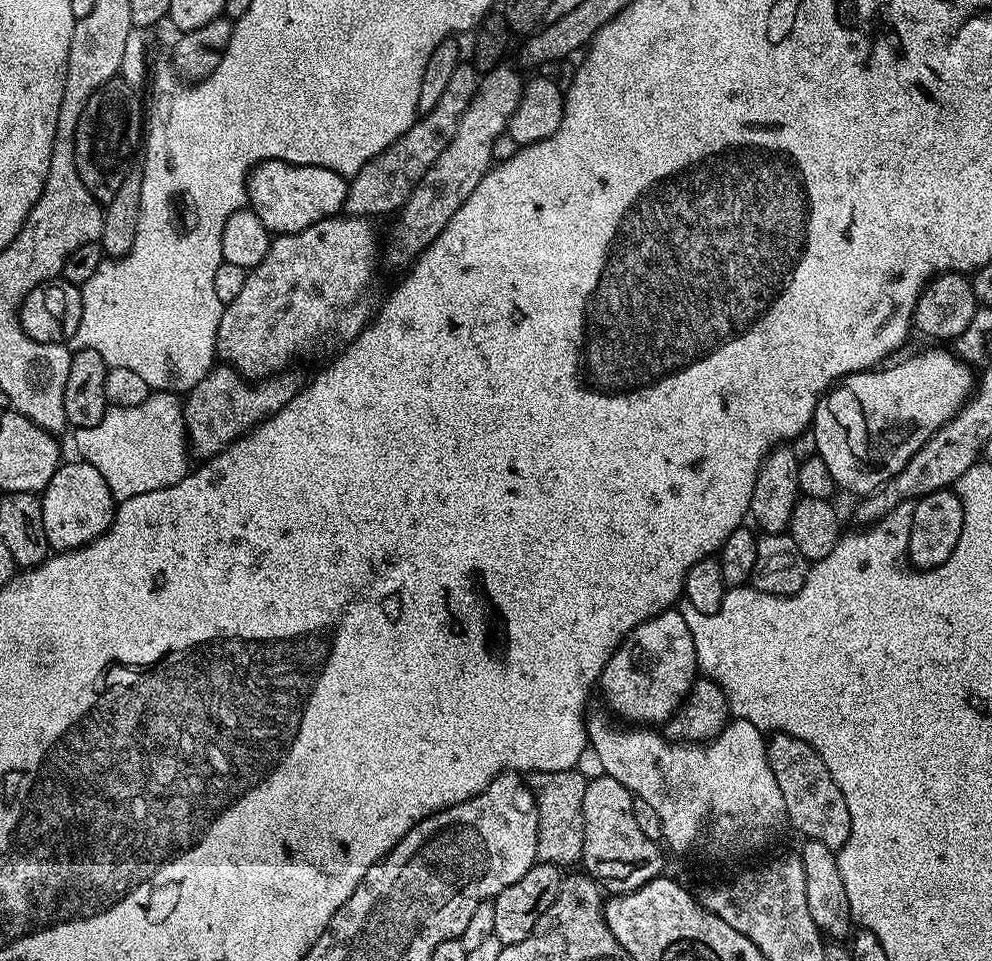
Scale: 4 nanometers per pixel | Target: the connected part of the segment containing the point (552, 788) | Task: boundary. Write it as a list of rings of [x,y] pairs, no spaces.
[[[558,770],[557,772],[533,772],[530,776],[530,787],[536,795],[538,806],[538,850],[537,861],[545,864],[555,864],[557,868],[567,869],[567,864],[572,864],[584,855],[584,815],[582,814],[582,798],[586,794],[589,777],[583,776],[580,770]]]

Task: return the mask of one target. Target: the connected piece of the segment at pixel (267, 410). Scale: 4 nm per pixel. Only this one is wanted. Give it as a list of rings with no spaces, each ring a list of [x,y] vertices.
[[[231,366],[213,367],[206,378],[202,378],[198,386],[191,388],[182,400],[191,455],[200,456],[201,461],[206,461],[251,432],[257,424],[282,410],[282,406],[286,406],[290,398],[299,394],[302,387],[299,374],[292,371],[285,370],[266,380],[249,382]]]

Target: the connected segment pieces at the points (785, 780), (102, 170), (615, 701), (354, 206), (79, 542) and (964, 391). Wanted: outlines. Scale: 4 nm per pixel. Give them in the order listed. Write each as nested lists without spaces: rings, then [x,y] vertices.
[[[773,731],[767,737],[768,761],[774,778],[778,781],[778,790],[782,790],[782,802],[786,802],[788,824],[801,832],[804,840],[822,842],[822,846],[840,849],[850,836],[850,812],[838,782],[830,778],[826,762],[802,738],[794,738],[785,732]]]
[[[122,78],[106,81],[100,88],[90,94],[90,102],[86,102],[86,110],[82,110],[82,118],[78,118],[76,131],[76,169],[90,194],[108,204],[114,194],[118,194],[118,186],[126,178],[133,167],[132,159],[137,159],[138,149],[142,144],[142,100],[136,97],[137,89]]]
[[[673,606],[639,624],[623,640],[610,662],[606,662],[598,688],[604,691],[611,711],[617,717],[620,715],[621,721],[636,726],[660,726],[677,712],[697,679],[694,638],[679,607]]]
[[[461,62],[450,77],[450,83],[446,85],[446,91],[442,98],[438,98],[438,106],[434,110],[423,113],[382,154],[378,154],[358,174],[348,180],[348,193],[343,211],[349,216],[367,216],[377,218],[387,212],[399,213],[404,203],[410,198],[410,194],[422,182],[426,170],[438,162],[438,154],[450,146],[450,138],[454,138],[454,130],[458,130],[458,122],[462,122],[462,114],[470,106],[470,102],[476,96],[476,87],[480,84],[481,73],[471,62]]]
[[[73,459],[73,464],[61,463],[54,478],[44,487],[42,502],[42,526],[46,526],[49,549],[69,552],[96,540],[112,524],[114,497],[106,478],[84,460]]]
[[[932,346],[929,352],[920,352],[917,356],[912,356],[909,360],[904,360],[901,364],[896,364],[893,368],[889,366],[881,367],[879,370],[869,370],[866,372],[852,372],[839,381],[827,394],[821,396],[816,413],[810,425],[810,437],[816,443],[814,448],[815,455],[822,458],[822,462],[826,462],[830,474],[834,478],[834,482],[841,489],[844,488],[848,492],[856,492],[855,494],[867,494],[875,492],[877,488],[886,483],[890,478],[894,478],[894,474],[898,474],[898,470],[902,470],[902,466],[906,466],[906,462],[910,462],[910,458],[914,458],[914,454],[918,454],[918,450],[922,450],[922,446],[929,440],[938,429],[946,422],[950,422],[954,418],[954,414],[963,406],[974,391],[974,372],[969,365],[965,364],[955,351],[948,350],[943,352],[943,347]]]

